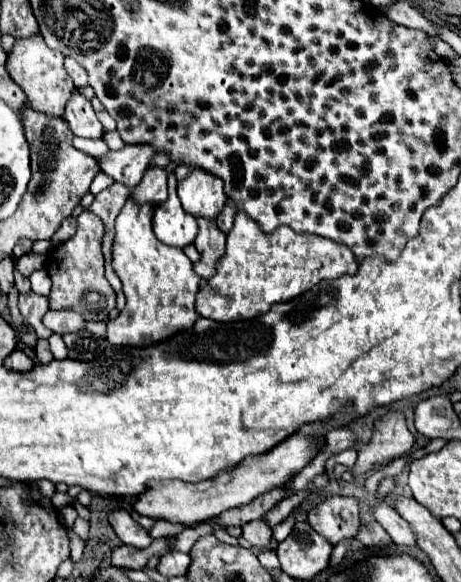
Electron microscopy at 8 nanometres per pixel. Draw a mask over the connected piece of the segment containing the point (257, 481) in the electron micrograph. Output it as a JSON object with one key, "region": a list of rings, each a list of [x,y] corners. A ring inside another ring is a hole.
{"region":[[[324,423],[304,425],[296,435],[292,435],[290,439],[276,445],[270,453],[264,453],[258,457],[248,457],[238,467],[234,467],[230,471],[222,471],[220,475],[216,475],[214,479],[208,479],[208,481],[200,481],[200,483],[184,483],[184,481],[148,483],[148,489],[144,493],[140,493],[140,497],[136,499],[132,509],[138,515],[144,515],[144,517],[150,517],[156,521],[162,519],[162,521],[170,521],[170,523],[180,523],[186,527],[214,519],[222,511],[246,505],[254,497],[288,481],[290,475],[300,473],[314,459],[314,451],[310,449],[310,443],[324,439],[322,433],[318,433],[318,435],[310,435],[310,433],[314,433],[322,427],[324,427]]]}

